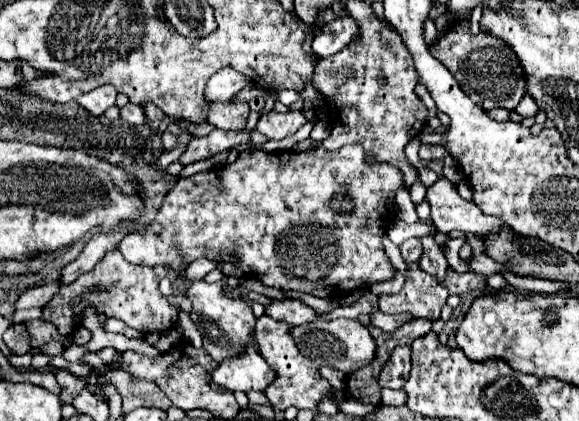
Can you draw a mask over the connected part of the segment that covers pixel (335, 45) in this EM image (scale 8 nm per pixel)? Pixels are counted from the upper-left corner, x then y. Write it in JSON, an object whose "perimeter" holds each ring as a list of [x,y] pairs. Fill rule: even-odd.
{"perimeter":[[[350,16],[334,18],[320,30],[320,36],[314,38],[312,50],[322,58],[332,56],[340,52],[344,46],[348,46],[356,38],[356,32],[358,32],[356,22]]]}

